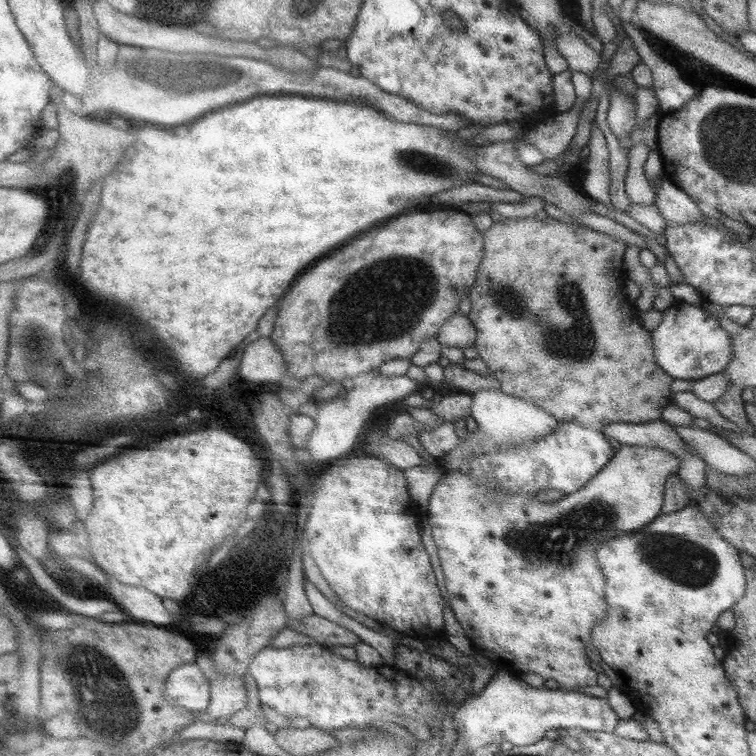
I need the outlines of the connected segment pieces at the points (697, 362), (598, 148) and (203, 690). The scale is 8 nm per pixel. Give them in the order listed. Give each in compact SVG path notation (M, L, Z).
M680 300L663 312L663 319L651 332L657 363L675 379L700 380L723 372L734 356L733 338L720 326L719 318L702 306Z
M592 121L588 147L588 162L585 164L586 178L583 182L583 193L605 206L613 207L610 202L610 185L612 172L610 172L610 152L604 137L604 132L598 128L596 121Z
M190 662L170 672L163 688L163 698L192 712L208 708L211 699L211 685L198 667Z

